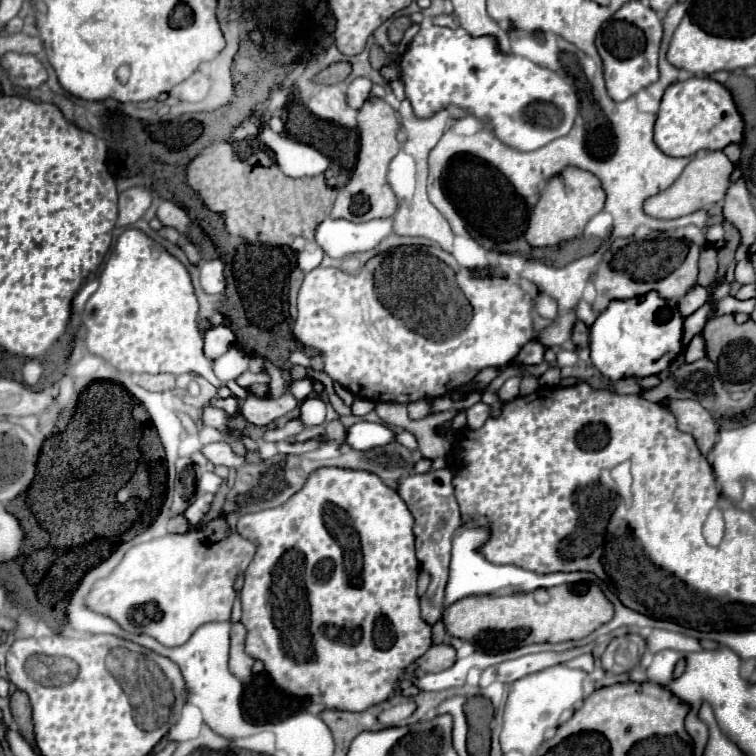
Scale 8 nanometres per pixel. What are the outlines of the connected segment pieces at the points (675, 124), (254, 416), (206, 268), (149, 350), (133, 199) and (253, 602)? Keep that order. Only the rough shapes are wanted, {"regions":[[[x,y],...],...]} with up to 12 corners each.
{"regions":[[[710,77],[672,83],[654,127],[670,157],[744,137],[734,97]],[[290,393],[278,399],[248,397],[242,415],[254,425],[268,425],[292,411]],[[222,259],[206,261],[200,285],[206,293],[224,293]],[[126,229],[84,307],[118,371],[198,373],[190,273]],[[130,187],[118,199],[118,227],[136,223],[150,207],[148,187]],[[318,469],[242,515],[246,653],[362,713],[432,647],[412,515]]]}

